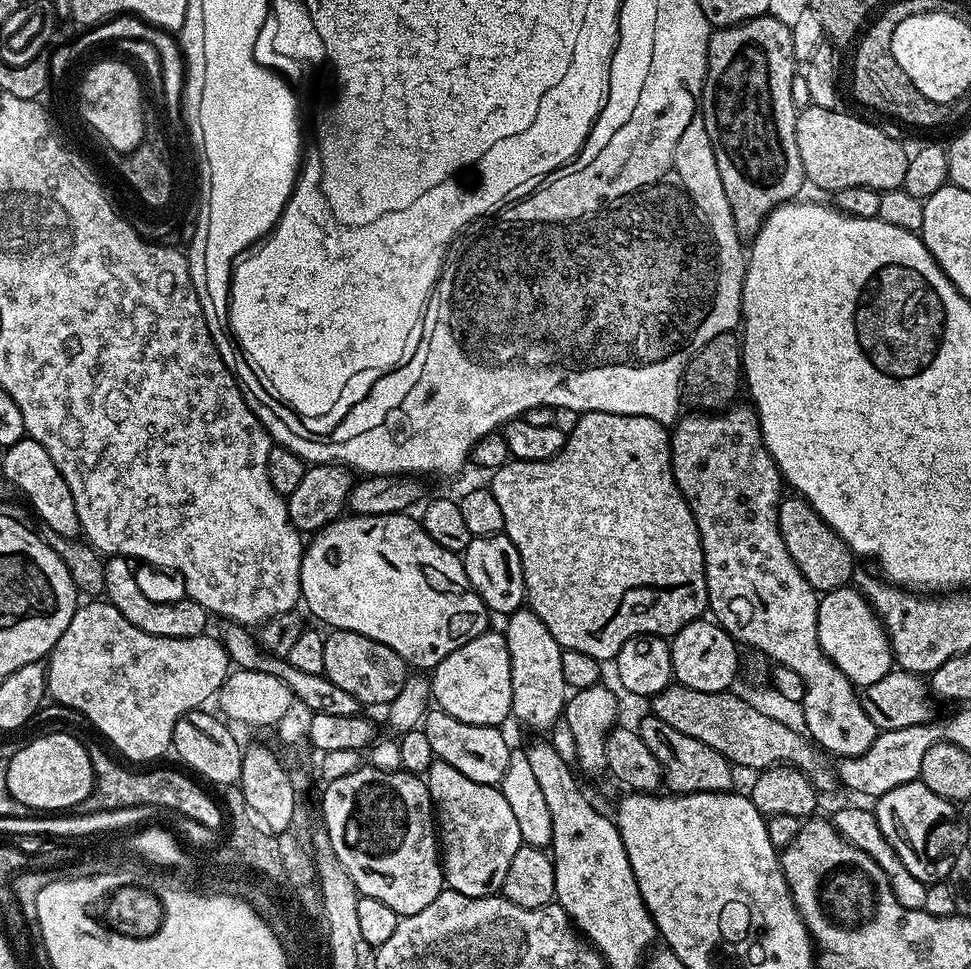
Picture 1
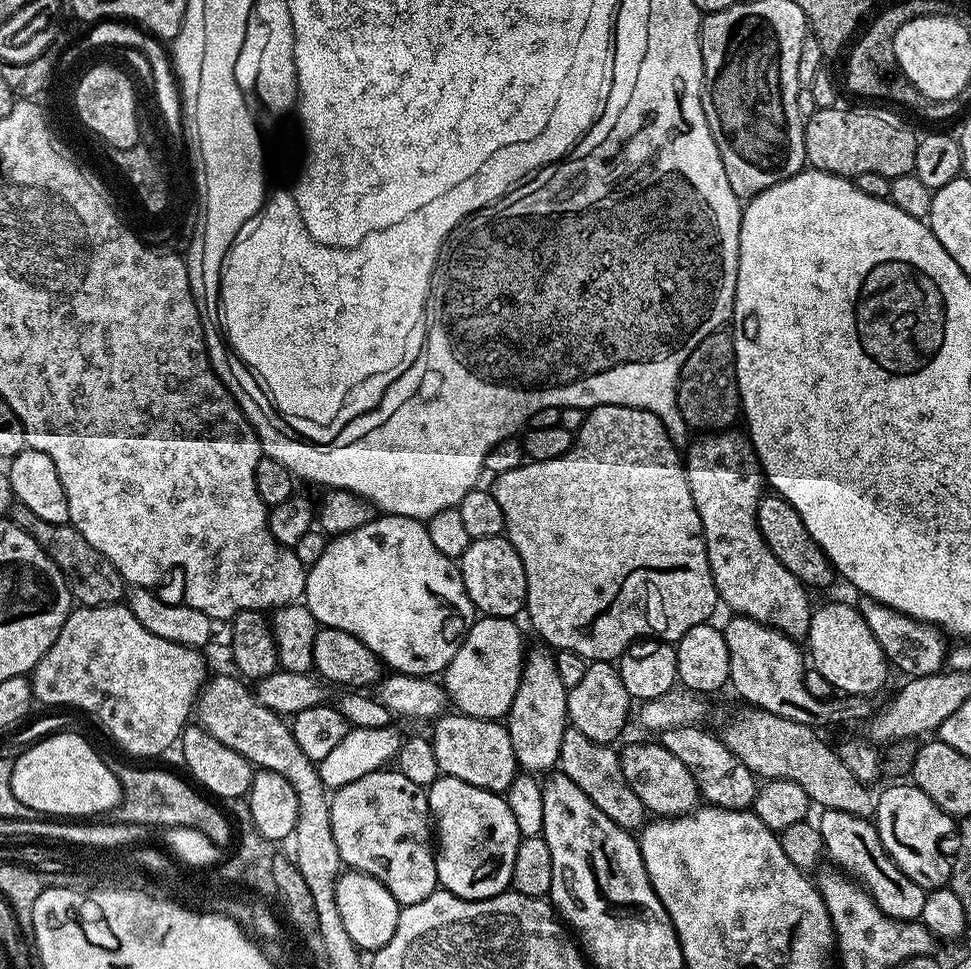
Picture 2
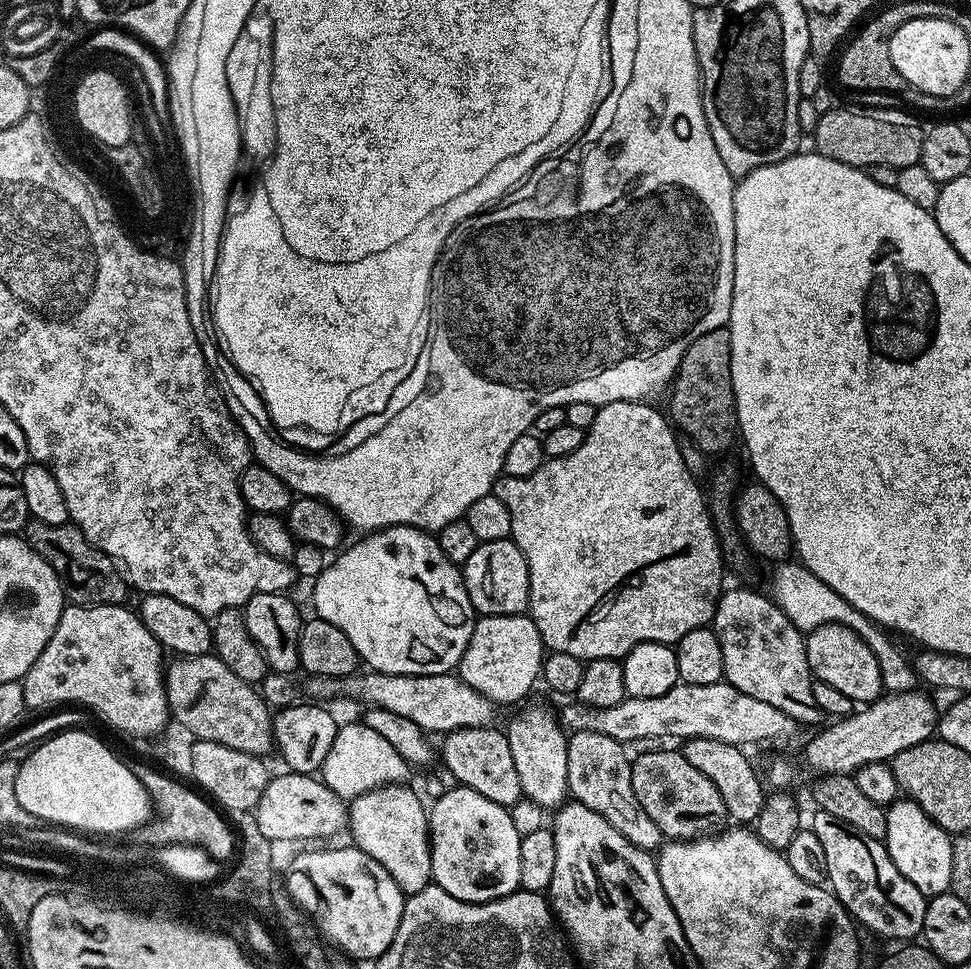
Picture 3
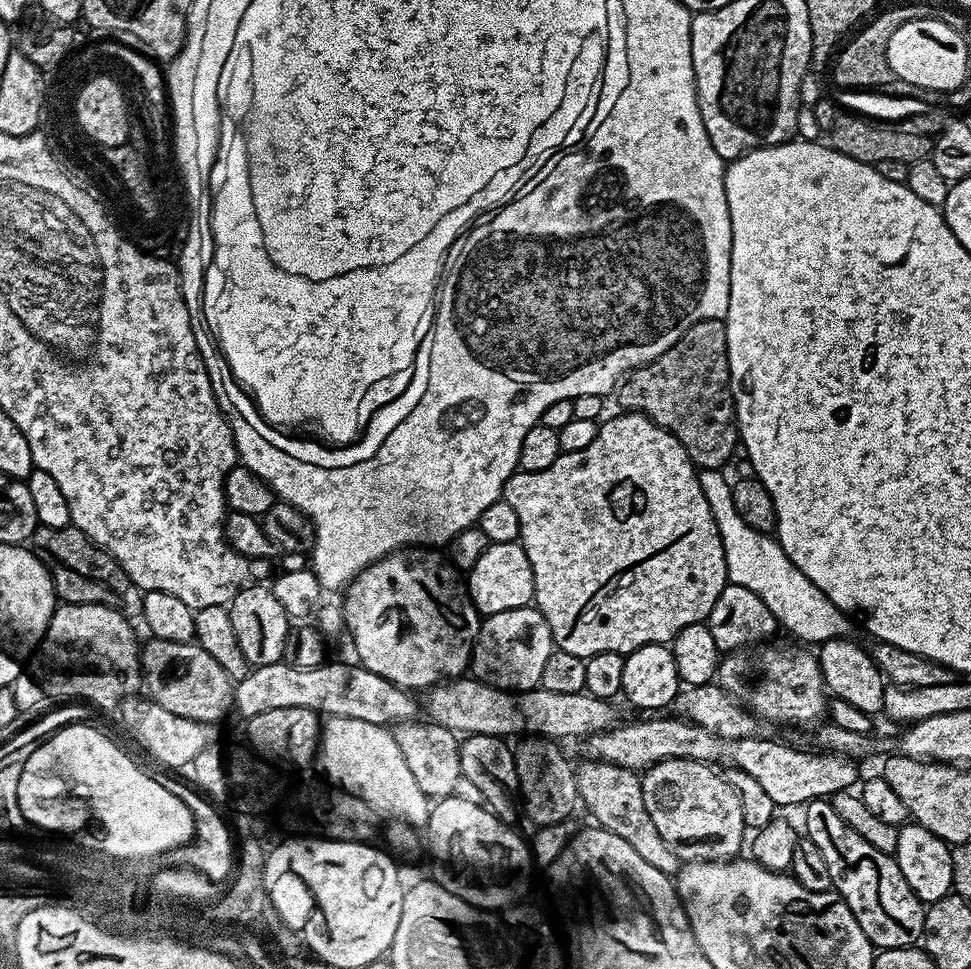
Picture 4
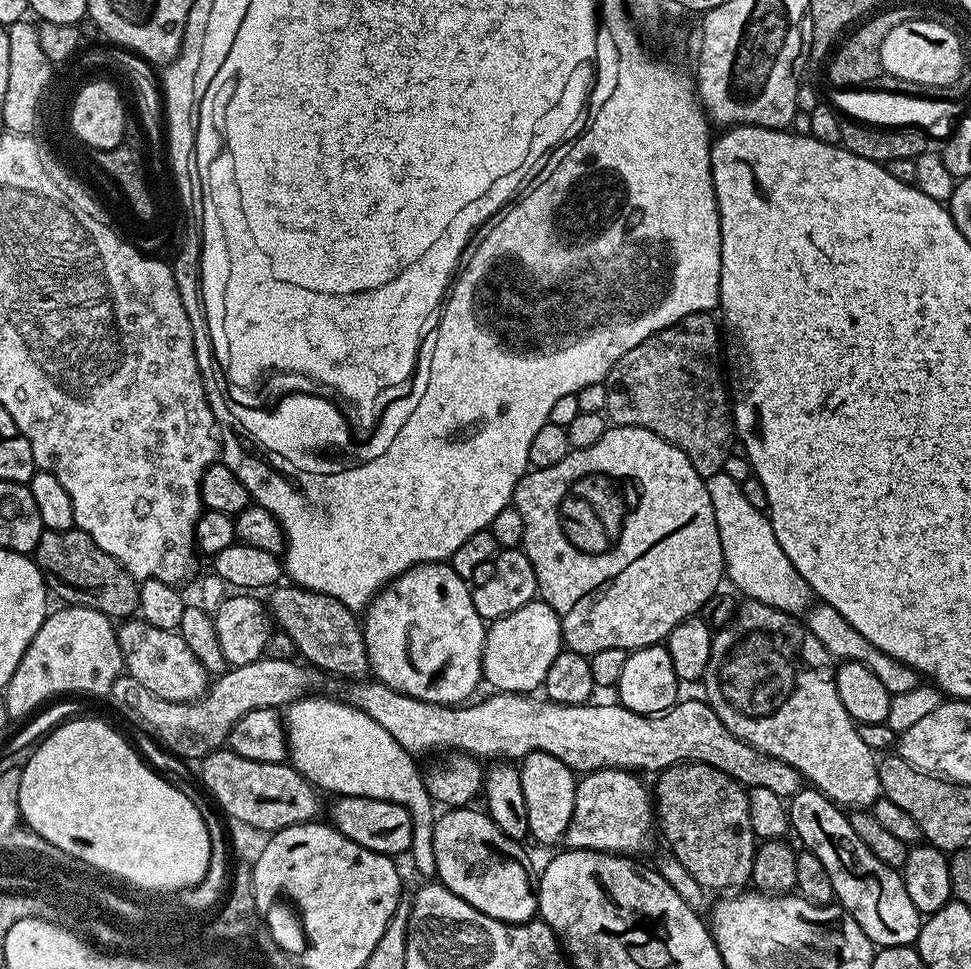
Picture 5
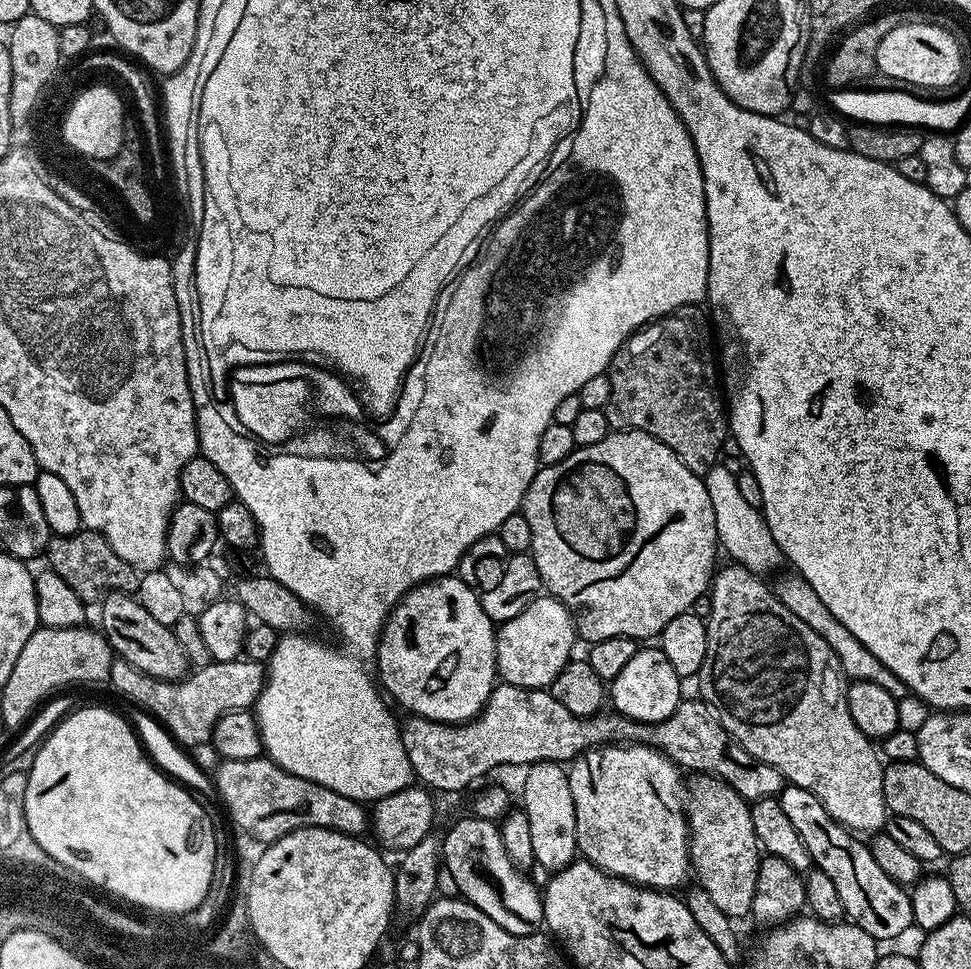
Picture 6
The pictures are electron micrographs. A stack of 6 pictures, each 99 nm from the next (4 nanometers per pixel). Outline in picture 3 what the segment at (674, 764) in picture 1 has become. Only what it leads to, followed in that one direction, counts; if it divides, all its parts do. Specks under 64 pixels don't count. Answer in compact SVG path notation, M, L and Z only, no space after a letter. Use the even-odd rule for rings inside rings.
M694 738L683 741L682 751L690 765L700 770L706 778L714 782L714 786L721 792L722 801L725 802L727 819L740 826L751 825L762 814L762 802L766 795L762 776L752 769L748 756L743 747L718 742L714 738ZM760 780L761 784L760 785ZM764 787L764 788L763 788Z

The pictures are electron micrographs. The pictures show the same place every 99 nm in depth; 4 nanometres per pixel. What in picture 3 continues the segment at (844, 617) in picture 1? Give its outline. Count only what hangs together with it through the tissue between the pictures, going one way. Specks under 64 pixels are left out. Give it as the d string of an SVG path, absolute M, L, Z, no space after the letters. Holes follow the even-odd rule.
M841 624L818 626L814 631L807 633L805 648L806 658L809 659L809 666L815 679L834 687L855 702L880 699L884 692L880 663L878 658L874 658L870 646L866 646L866 642L862 642L862 638L854 634L854 630Z

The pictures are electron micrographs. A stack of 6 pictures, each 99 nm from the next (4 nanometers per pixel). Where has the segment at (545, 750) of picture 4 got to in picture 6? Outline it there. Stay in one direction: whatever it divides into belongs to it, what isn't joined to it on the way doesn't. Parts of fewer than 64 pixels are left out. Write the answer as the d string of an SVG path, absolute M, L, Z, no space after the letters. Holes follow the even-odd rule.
M543 760L531 765L524 773L522 807L526 818L530 818L530 835L536 864L544 867L548 874L561 872L578 856L574 798L570 795L567 767L554 760Z

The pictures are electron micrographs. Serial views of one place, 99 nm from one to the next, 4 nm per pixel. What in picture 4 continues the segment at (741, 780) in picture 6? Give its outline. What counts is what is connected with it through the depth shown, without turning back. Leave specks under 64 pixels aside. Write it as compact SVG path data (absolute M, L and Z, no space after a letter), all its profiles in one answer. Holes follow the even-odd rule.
M668 714L653 715L656 716L653 720L620 722L602 732L595 732L583 741L583 755L589 760L604 760L633 770L645 770L664 759L694 759L713 766L724 764L750 774L750 778L760 783L762 790L766 790L781 809L791 804L806 806L812 800L831 798L837 792L849 791L857 783L857 765L843 754L829 754L824 750L803 752L780 740L763 740L760 734L731 740L675 714L664 715Z

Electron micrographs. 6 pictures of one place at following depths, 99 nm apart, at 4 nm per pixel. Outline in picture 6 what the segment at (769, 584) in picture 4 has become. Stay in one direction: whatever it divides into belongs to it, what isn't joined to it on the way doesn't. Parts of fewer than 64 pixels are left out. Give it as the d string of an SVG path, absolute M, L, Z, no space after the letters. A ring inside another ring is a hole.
M717 466L702 477L706 486L706 494L710 494L710 506L714 506L714 522L716 523L716 538L721 549L732 555L735 563L751 572L765 574L771 568L782 564L782 553L778 542L770 534L770 526L764 520L764 513L759 508L750 506L742 493L738 491L737 473L728 468Z

